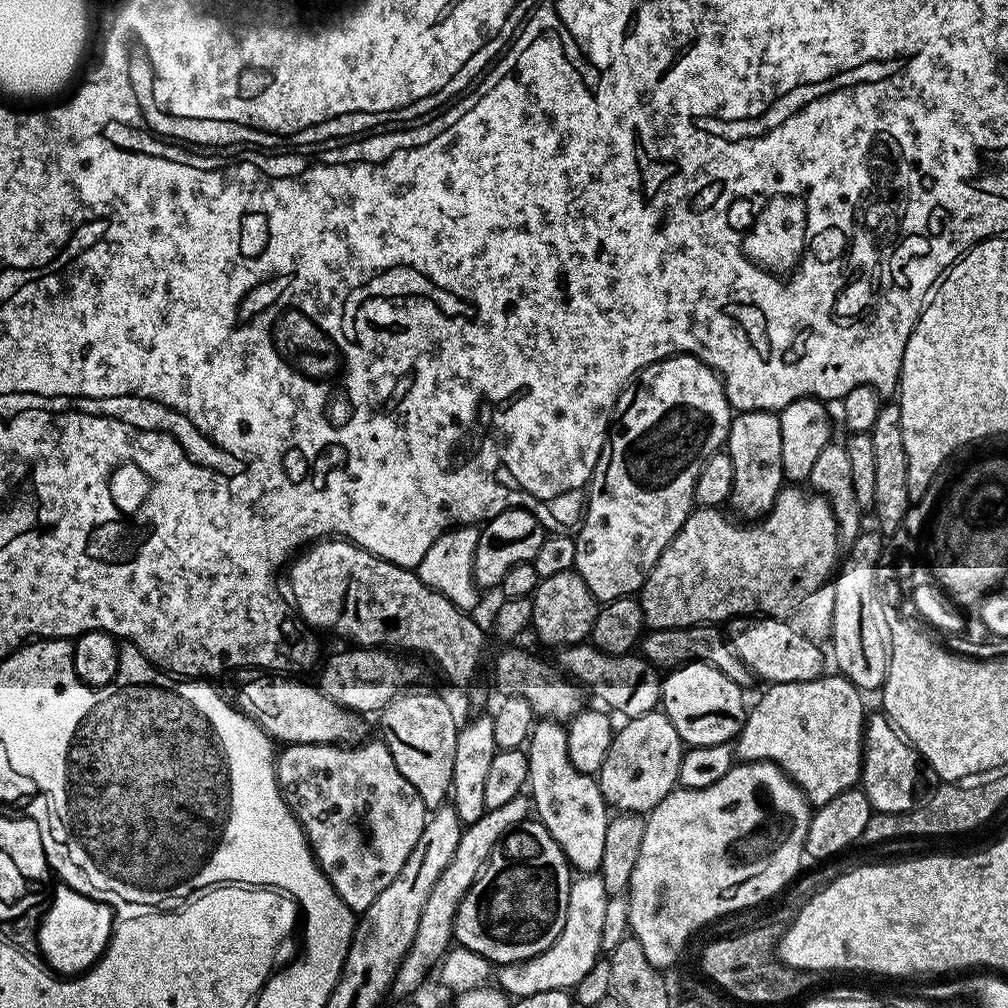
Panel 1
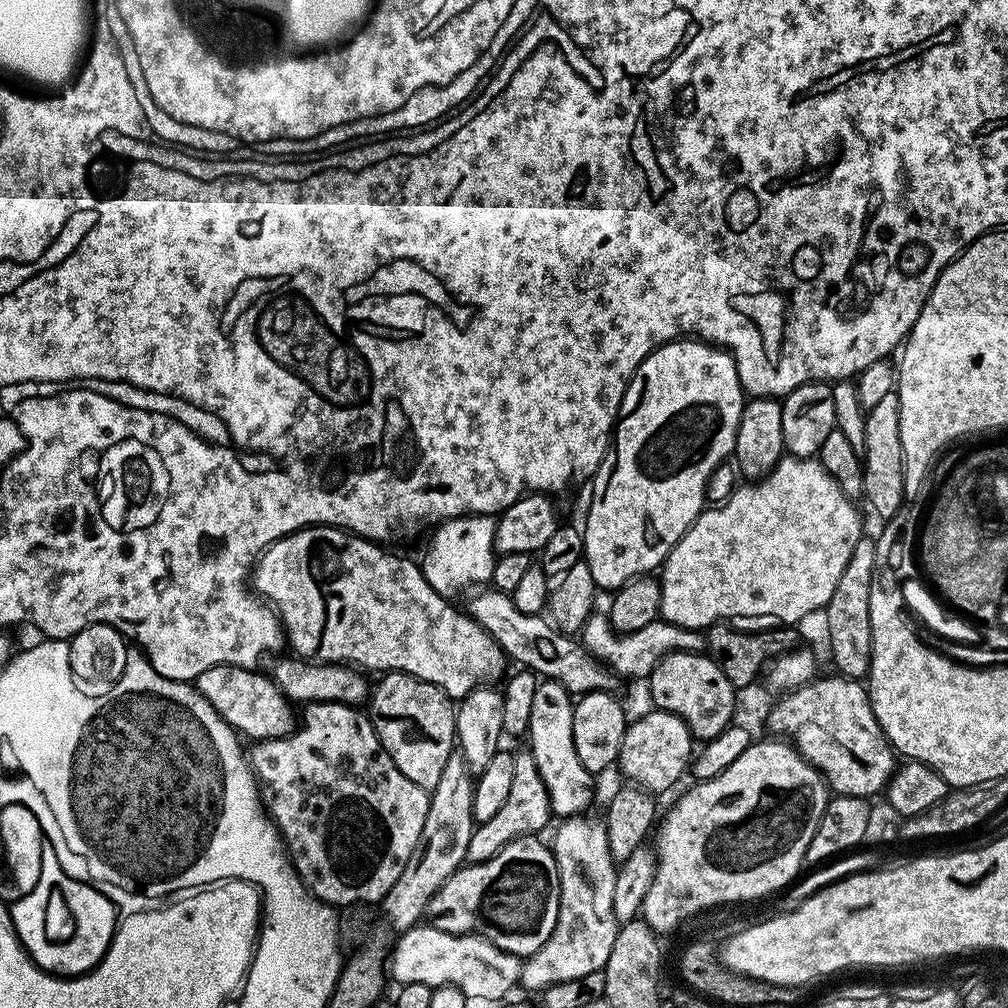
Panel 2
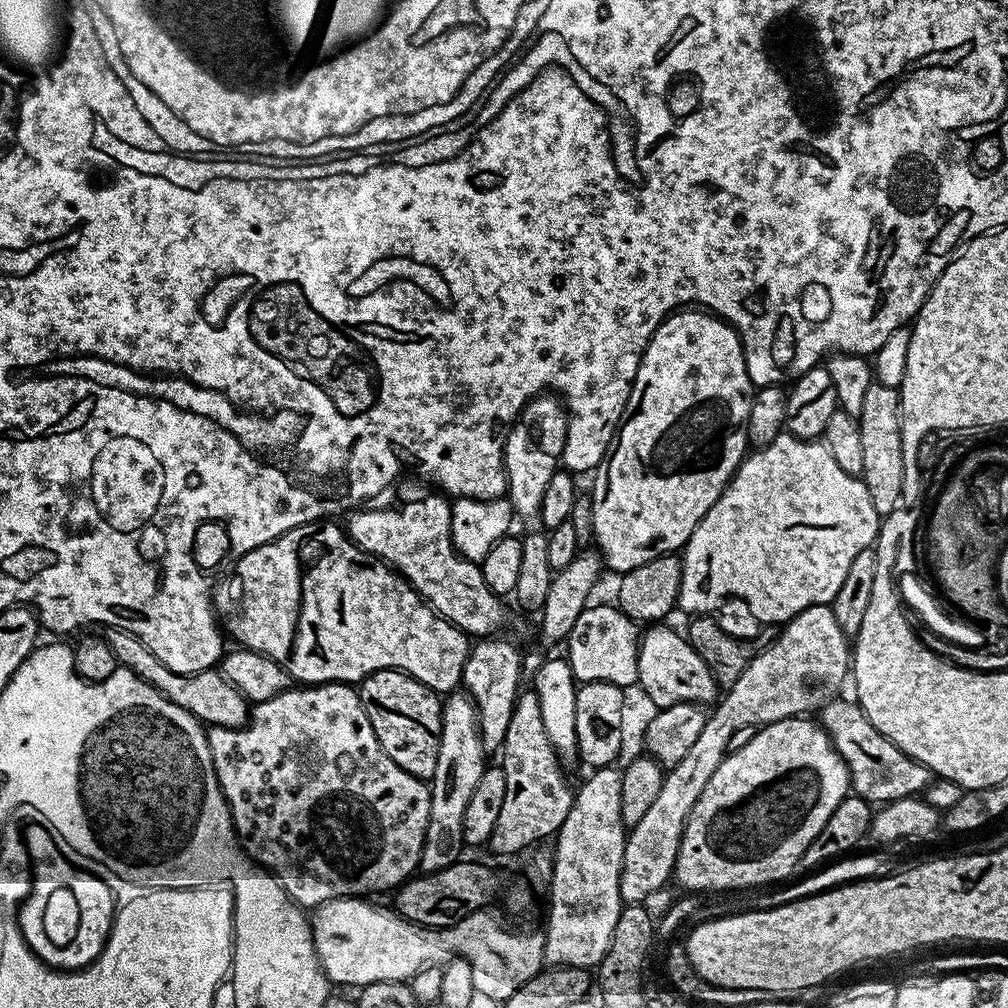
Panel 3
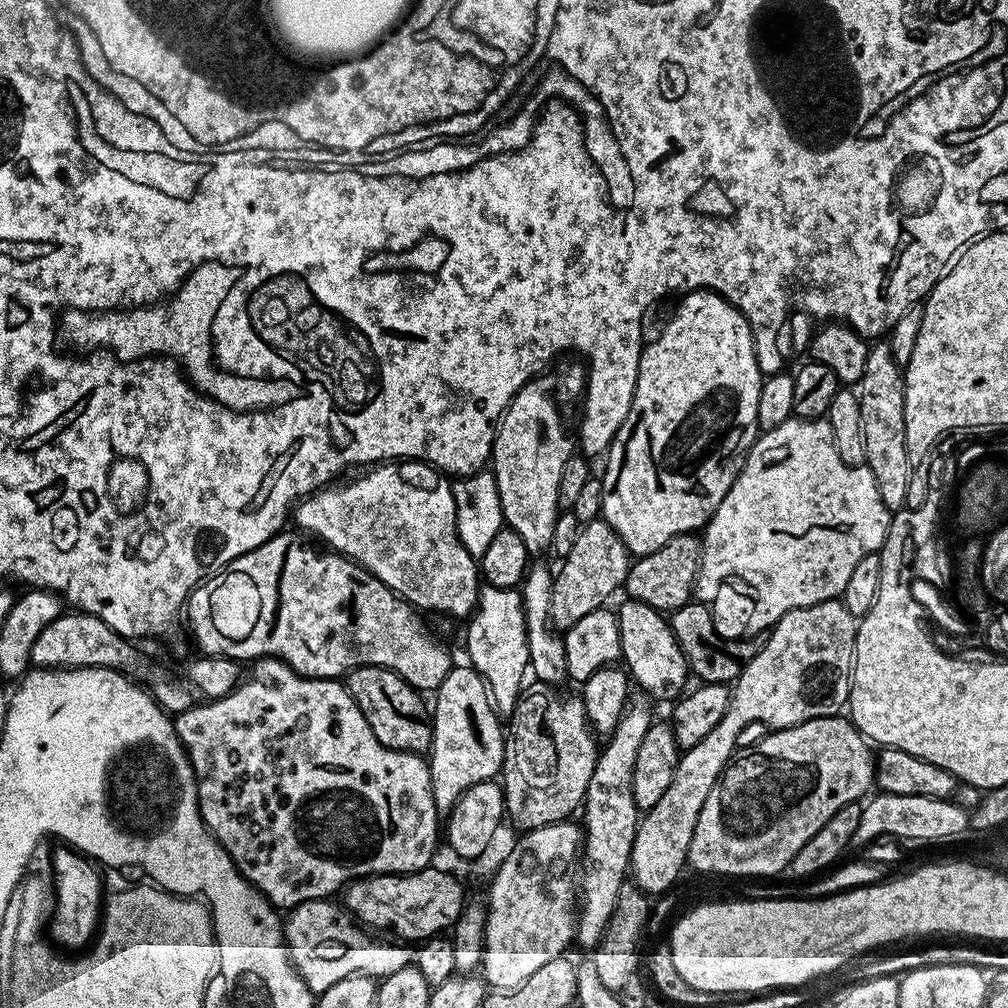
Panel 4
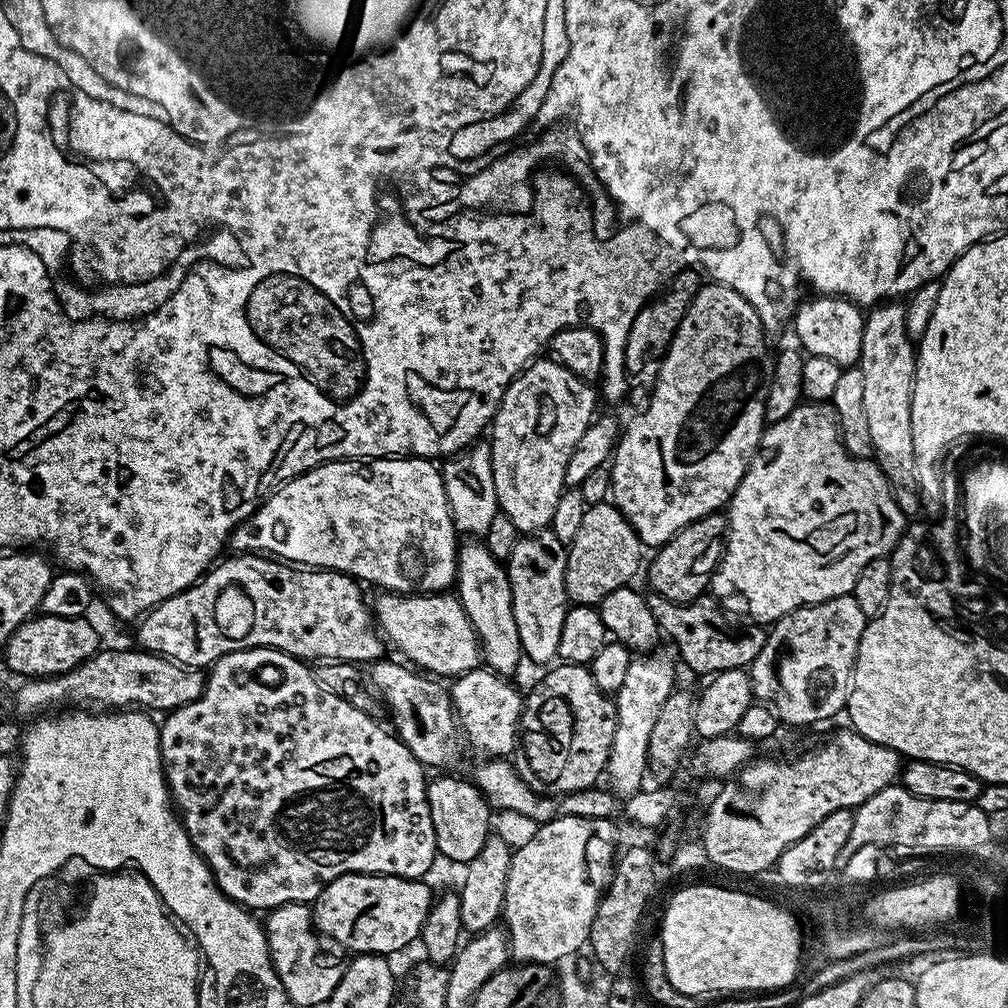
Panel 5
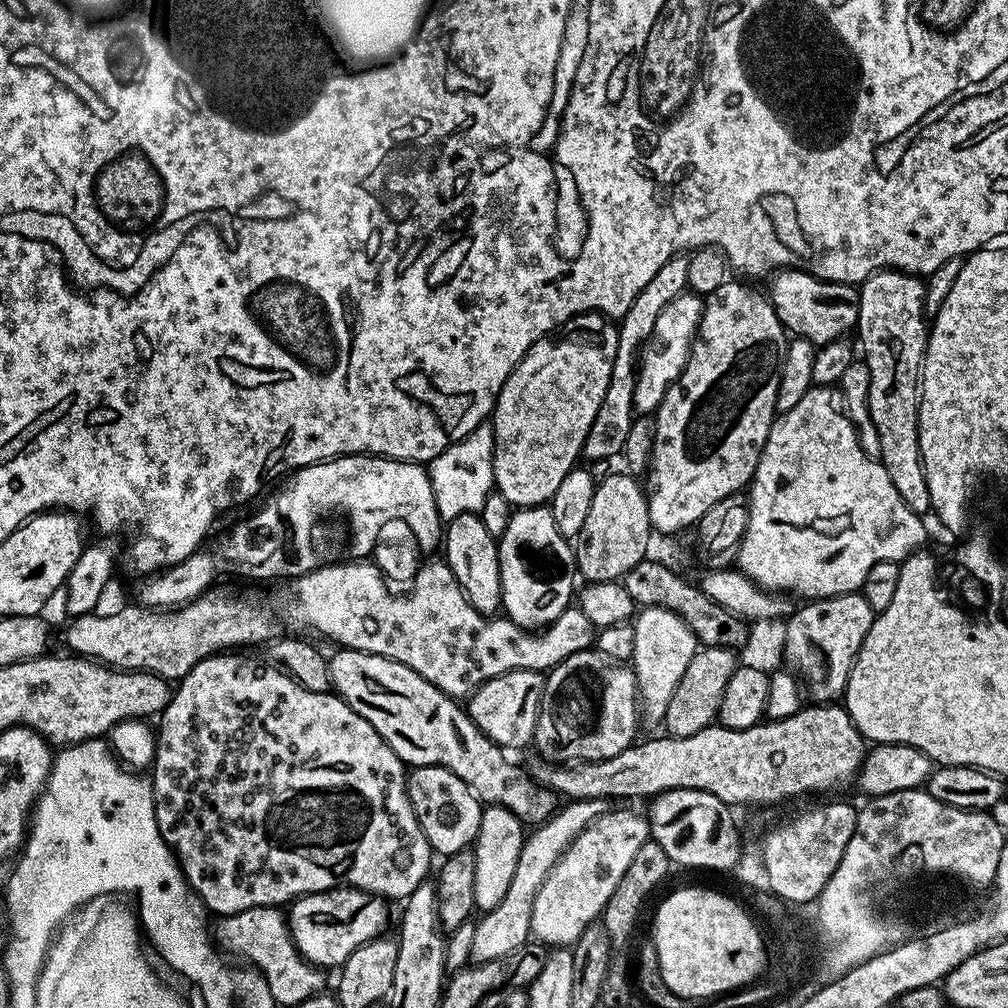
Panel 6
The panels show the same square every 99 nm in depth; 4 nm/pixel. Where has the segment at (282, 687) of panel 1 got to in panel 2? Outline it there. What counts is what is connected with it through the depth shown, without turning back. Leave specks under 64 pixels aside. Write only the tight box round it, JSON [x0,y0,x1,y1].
[194,664,298,741]

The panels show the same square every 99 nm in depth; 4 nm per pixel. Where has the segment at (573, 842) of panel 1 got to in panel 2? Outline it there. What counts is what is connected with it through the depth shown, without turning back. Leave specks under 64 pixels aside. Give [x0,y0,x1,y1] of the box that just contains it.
[526,679,593,818]

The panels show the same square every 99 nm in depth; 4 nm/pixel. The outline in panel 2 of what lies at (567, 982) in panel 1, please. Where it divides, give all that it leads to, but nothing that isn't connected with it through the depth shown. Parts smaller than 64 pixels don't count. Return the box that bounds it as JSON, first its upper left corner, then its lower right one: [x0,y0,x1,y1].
[520,814,617,994]

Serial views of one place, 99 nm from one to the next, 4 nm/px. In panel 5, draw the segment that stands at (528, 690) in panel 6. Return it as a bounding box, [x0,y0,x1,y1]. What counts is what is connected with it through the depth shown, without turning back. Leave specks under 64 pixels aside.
[450,666,522,758]

